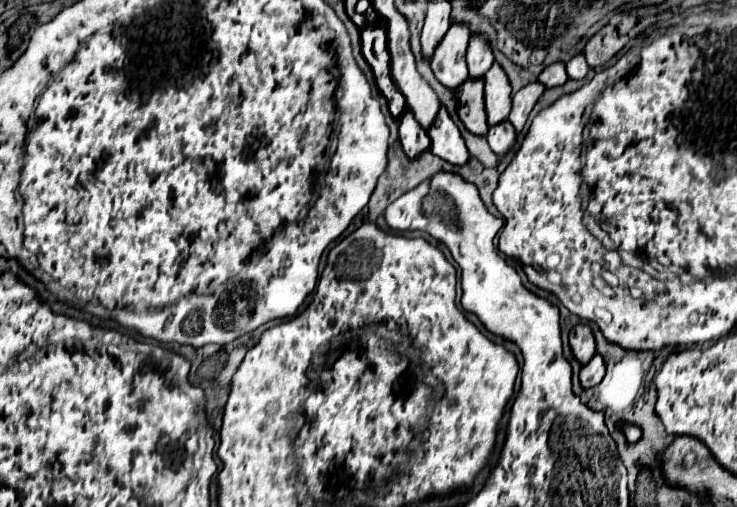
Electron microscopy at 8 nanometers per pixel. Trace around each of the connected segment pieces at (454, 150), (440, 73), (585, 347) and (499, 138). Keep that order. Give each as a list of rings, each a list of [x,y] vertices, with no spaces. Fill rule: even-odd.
[[[441,107],[437,121],[429,129],[431,153],[451,165],[465,165],[469,161],[469,151],[455,123],[451,121],[445,107]]]
[[[451,25],[435,55],[431,59],[431,69],[437,81],[455,91],[465,83],[467,77],[467,63],[465,63],[465,47],[469,43],[469,29],[467,25]]]
[[[575,325],[569,333],[569,345],[573,349],[575,359],[585,365],[591,361],[591,357],[595,355],[595,339],[593,333],[587,325]]]
[[[503,121],[495,127],[489,127],[489,133],[487,133],[487,143],[491,147],[491,151],[497,155],[497,157],[505,157],[509,151],[513,151],[513,145],[515,145],[515,129],[509,121]]]

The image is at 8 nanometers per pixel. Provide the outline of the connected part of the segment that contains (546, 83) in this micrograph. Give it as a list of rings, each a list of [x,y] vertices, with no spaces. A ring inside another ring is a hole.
[[[553,63],[549,65],[541,75],[539,81],[545,89],[553,89],[553,87],[561,87],[567,81],[567,73],[565,73],[565,65],[563,63]]]

